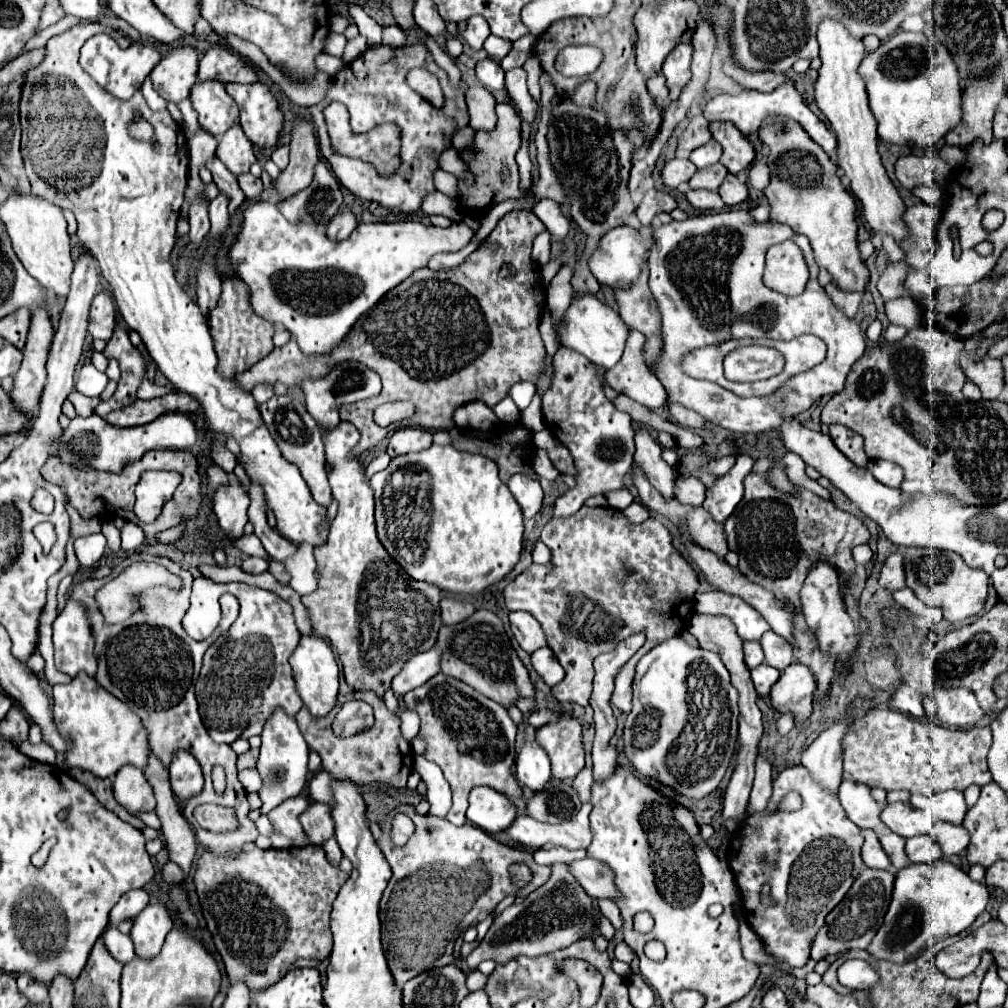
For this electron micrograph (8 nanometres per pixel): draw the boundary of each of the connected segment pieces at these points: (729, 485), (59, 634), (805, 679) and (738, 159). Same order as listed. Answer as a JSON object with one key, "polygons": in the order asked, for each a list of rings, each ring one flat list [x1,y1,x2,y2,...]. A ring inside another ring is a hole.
{"polygons":[[[739,453,735,465,725,475,717,477,717,483,713,483,713,487,707,487,701,507,709,511,713,519,717,519,717,523,723,523,741,501,743,479,751,473,751,467,753,459,745,453]],[[67,599,65,609,53,621,53,647,55,667,59,671,71,677,85,671,95,677,97,661,93,657,93,635,83,603]],[[791,663,787,669,781,671,781,677,773,685,769,699,775,711,793,713,795,723,803,723,811,715,813,693,815,693,813,673,801,663]],[[711,123,711,135,723,145,721,163,729,169,729,173,737,175,755,159,753,145,741,131,737,131,737,127,733,127,733,123]]]}

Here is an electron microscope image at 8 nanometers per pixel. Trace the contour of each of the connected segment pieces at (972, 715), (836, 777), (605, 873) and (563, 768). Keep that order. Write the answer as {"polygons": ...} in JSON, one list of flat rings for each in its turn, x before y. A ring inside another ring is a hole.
{"polygons":[[[939,687,935,691,935,701,939,705,937,717,943,725,973,727,983,717,983,711,981,711,979,703,969,689]],[[837,719,827,731,823,731,801,757,801,765,811,771,813,781,827,791,837,791,841,783,841,737,849,729,847,719]],[[581,859,569,863,569,867,577,877,577,881,585,887,585,891,593,899,611,899,611,901,621,899,621,893,613,883,613,871,609,871,605,863,597,859]],[[563,715,555,723,537,729,537,745,547,751,551,759,551,775,555,779,573,779,585,765,585,751,581,741,581,723]]]}

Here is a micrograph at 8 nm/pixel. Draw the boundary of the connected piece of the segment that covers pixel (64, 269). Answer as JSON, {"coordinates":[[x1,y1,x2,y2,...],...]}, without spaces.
{"coordinates":[[31,193,27,195,9,195,1,205,1,219,7,225,13,249,31,277,35,277,45,289,53,291,59,297,67,297,73,257,71,257,71,237,67,233,67,221,61,209,45,199,39,199]]}

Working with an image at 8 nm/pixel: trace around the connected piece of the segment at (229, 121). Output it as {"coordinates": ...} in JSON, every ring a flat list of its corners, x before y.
{"coordinates":[[219,81,197,83,191,91,191,101,199,113,201,127,215,137,221,137,239,119,237,103]]}

